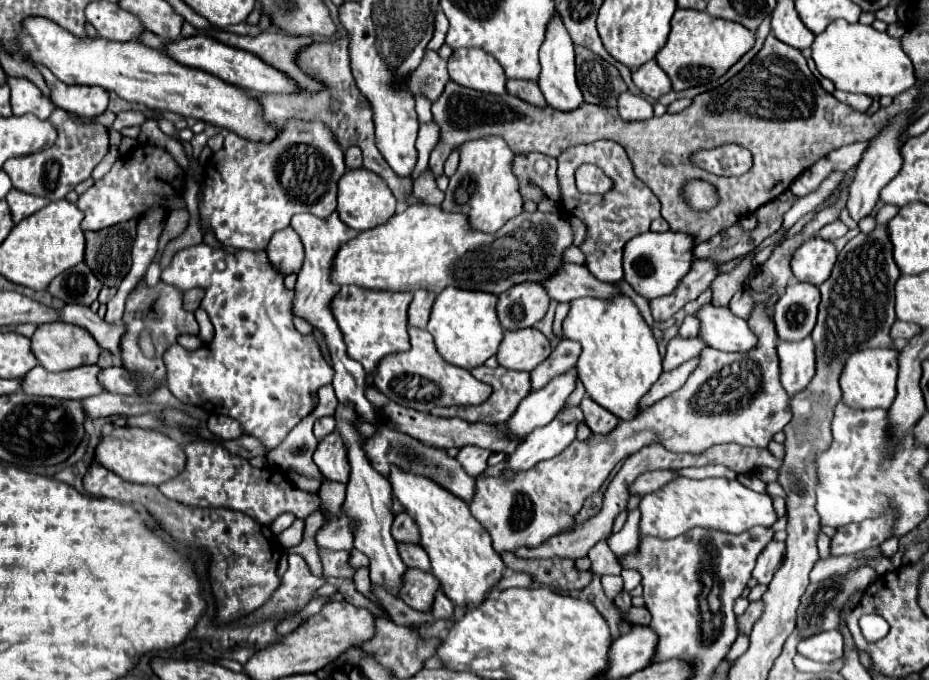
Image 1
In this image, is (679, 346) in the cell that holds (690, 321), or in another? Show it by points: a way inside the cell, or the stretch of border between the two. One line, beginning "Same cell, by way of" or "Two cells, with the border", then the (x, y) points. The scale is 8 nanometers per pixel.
Two cells, with the border (679, 334), (687, 338), (695, 337), (699, 334)

